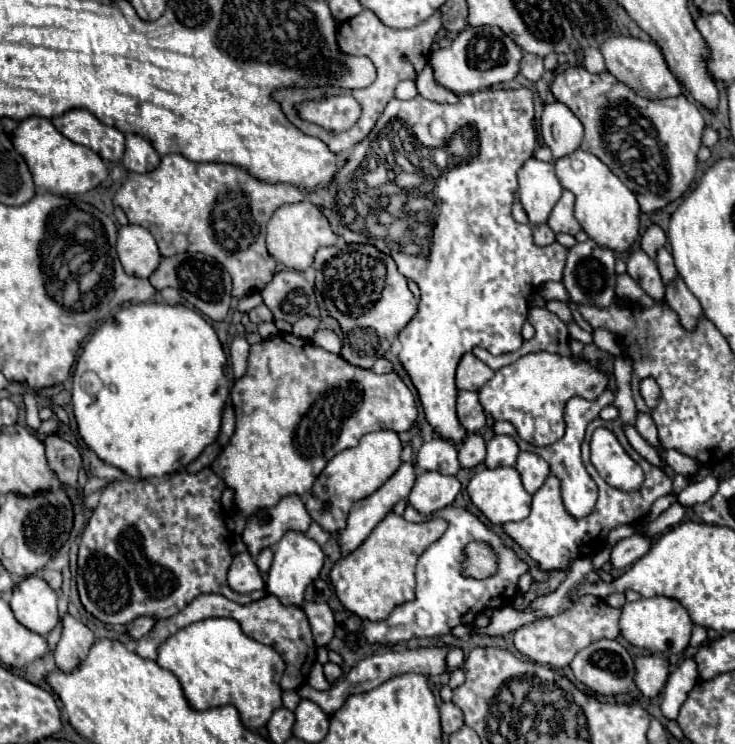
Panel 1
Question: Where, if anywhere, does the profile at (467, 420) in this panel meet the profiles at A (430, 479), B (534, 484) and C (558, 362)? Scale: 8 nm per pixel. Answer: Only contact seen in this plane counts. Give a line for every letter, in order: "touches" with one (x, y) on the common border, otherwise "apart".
A: apart
B: apart
C: touches (481, 404)

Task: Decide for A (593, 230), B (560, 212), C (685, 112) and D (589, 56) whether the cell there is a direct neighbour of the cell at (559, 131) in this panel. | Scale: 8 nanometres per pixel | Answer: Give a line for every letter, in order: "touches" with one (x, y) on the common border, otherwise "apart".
A: touches (568, 154)
B: apart
C: touches (574, 115)
D: apart

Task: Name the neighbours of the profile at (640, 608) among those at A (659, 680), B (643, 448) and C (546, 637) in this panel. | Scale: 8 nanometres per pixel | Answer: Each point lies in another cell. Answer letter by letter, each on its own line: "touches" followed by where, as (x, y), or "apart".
A: touches (660, 653)
B: apart
C: touches (618, 622)

